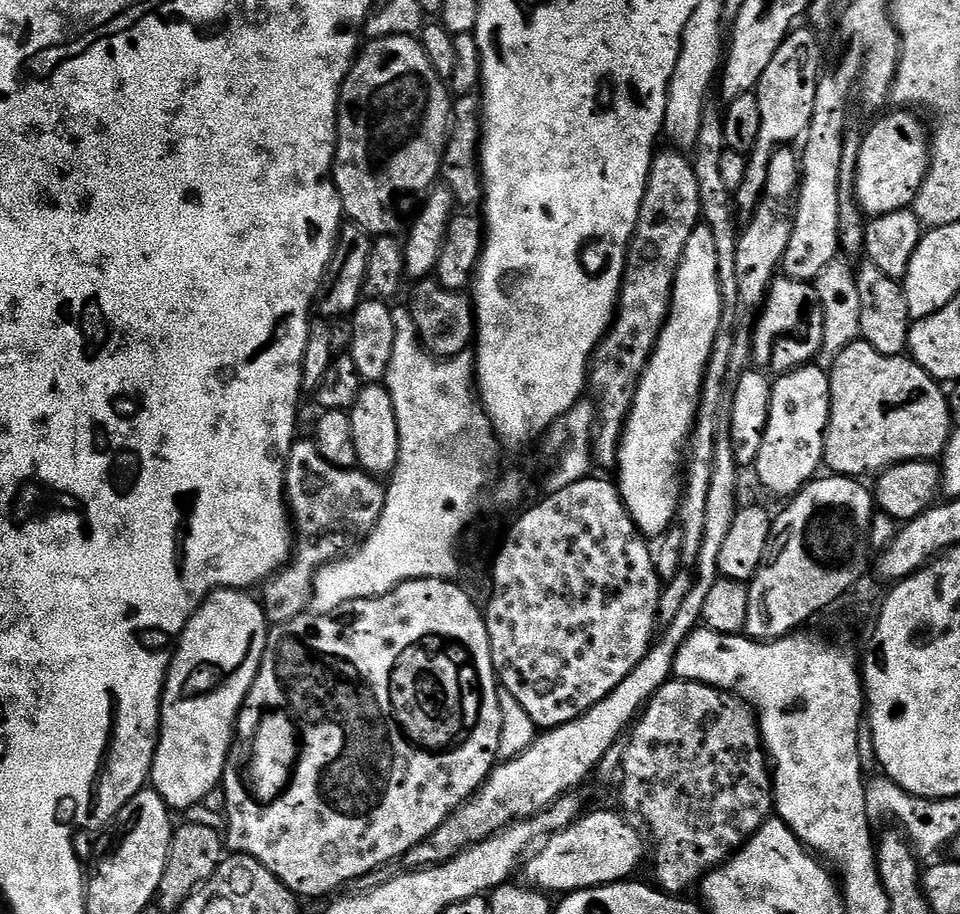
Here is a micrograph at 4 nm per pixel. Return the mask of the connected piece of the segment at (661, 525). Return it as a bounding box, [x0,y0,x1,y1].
[617,222,722,538]

